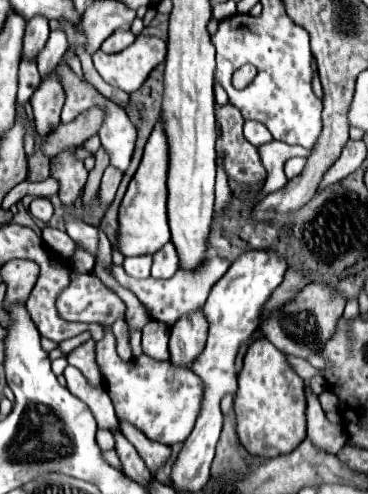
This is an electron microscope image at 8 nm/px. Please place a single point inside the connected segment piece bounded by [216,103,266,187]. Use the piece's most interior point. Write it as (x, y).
(241, 160)

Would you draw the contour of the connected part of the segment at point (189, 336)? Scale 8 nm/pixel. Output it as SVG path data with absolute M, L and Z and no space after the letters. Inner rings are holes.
M202 309L180 317L170 329L170 355L174 365L190 367L198 353L202 353L202 345L206 343L208 321Z

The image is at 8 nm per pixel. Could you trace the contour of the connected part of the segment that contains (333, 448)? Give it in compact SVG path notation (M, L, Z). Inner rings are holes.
M306 385L306 417L308 417L308 439L320 451L336 455L346 443L346 433L342 425L332 425L318 401L318 395L312 393L310 385Z

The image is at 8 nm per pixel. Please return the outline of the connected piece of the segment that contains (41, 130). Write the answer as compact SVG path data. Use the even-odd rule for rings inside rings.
M52 73L48 79L40 83L40 87L34 91L30 99L30 105L34 109L34 127L42 139L60 125L62 101L64 101L64 89L56 73Z

